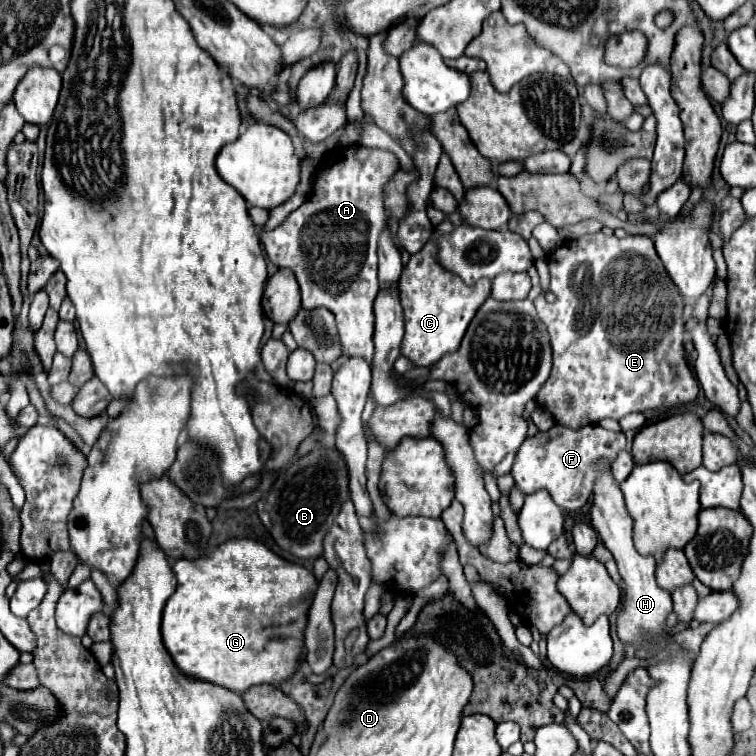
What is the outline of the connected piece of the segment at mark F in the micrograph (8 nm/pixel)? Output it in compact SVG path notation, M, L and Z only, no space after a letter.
M553 425L549 431L539 431L537 435L523 441L511 473L515 477L515 485L525 495L537 489L547 489L553 501L563 511L577 511L587 503L589 495L593 493L593 481L597 477L595 461L607 459L609 463L613 463L617 453L623 449L625 435L621 431L607 431L599 425L581 427L581 431L569 431L569 427Z

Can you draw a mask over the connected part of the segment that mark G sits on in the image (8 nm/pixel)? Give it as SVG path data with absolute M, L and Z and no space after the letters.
M253 539L225 541L215 553L197 561L179 559L173 571L177 575L177 589L163 609L161 633L165 647L183 673L245 693L253 685L283 683L301 669L307 609L319 585L311 571L303 565L285 561Z

